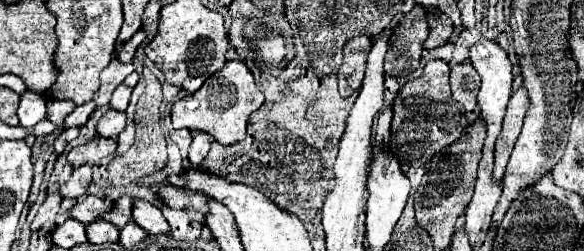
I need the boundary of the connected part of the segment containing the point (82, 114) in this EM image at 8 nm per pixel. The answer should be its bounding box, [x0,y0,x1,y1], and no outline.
[65,100,97,128]

